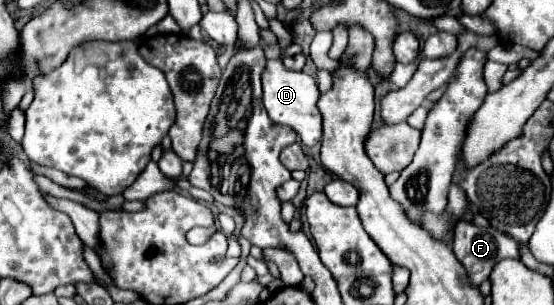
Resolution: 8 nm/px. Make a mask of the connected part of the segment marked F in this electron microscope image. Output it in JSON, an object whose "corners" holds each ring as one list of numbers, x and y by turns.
{"corners":[[459,219,455,223,453,253,463,263,463,267,467,269,467,275,469,275,471,283,479,285,481,281,485,281,491,275,493,267,501,259,521,259,521,243,515,241,513,237,509,237,509,235,493,229,493,227,477,227,477,225,471,225,469,221]]}

